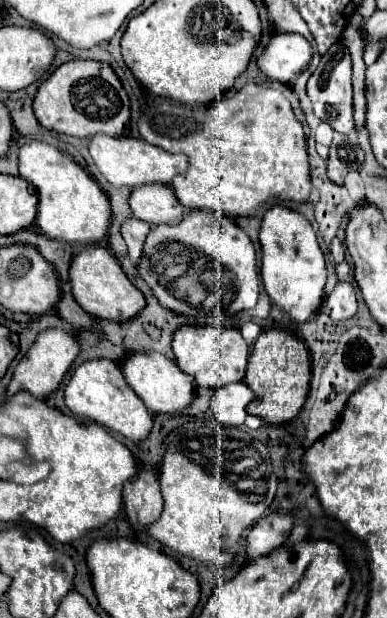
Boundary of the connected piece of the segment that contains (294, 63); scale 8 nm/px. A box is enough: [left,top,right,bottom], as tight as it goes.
[258,34,312,82]

